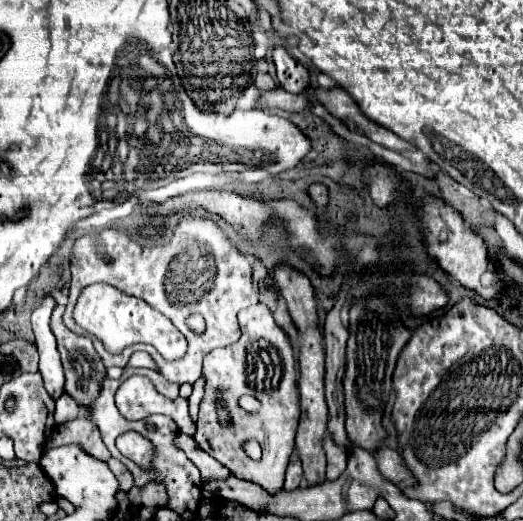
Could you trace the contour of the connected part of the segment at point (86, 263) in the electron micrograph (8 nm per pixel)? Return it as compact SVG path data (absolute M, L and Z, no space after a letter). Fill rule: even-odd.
M184 214L182 222L174 230L170 242L160 244L160 246L144 246L144 240L132 236L128 240L128 232L118 232L118 230L104 230L98 234L86 234L76 240L72 248L72 258L70 258L70 268L72 268L72 284L70 284L70 302L64 312L64 324L76 332L76 334L88 334L84 328L80 328L74 318L72 318L72 306L76 304L80 292L96 282L110 284L118 288L120 292L128 296L142 298L148 302L154 310L164 314L174 322L174 326L184 332L188 340L188 352L184 358L176 362L162 360L158 356L156 349L148 344L132 345L120 354L110 354L106 352L104 344L100 340L94 342L96 352L102 356L104 366L120 366L124 368L130 360L130 356L136 350L145 350L158 362L160 372L176 382L176 384L194 384L200 378L200 368L204 356L218 346L230 346L240 338L240 326L238 326L238 312L256 304L258 302L258 288L252 280L252 262L248 256L240 254L230 240L222 234L222 230L214 224L210 216L194 216L194 214ZM96 246L104 248L104 254L110 258L106 262L100 252L96 252ZM192 312L200 312L206 318L206 332L204 336L196 336L188 326L186 326L186 316Z

